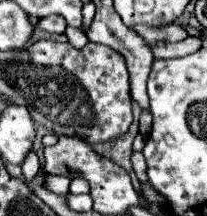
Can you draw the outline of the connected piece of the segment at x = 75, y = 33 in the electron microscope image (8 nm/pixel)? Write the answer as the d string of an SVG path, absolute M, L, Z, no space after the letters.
M66 28L66 36L68 36L68 42L74 46L74 48L82 48L88 44L88 36L84 30L80 28Z

